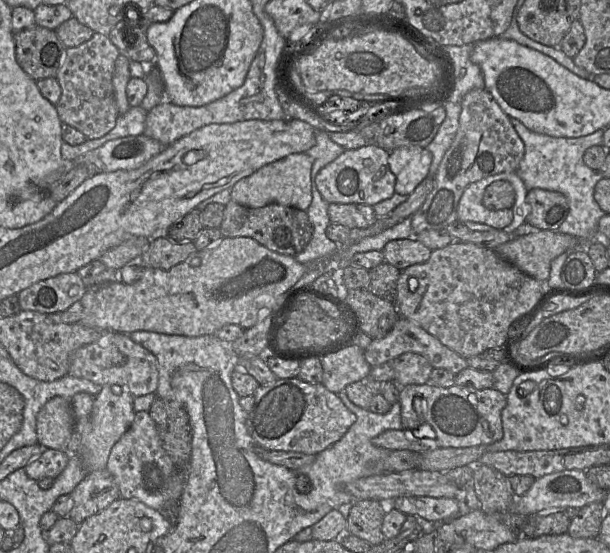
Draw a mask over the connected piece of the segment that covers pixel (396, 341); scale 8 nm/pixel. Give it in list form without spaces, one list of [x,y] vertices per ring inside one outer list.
[[[400,316],[392,330],[383,338],[373,339],[364,350],[366,361],[371,367],[394,360],[403,353],[413,352],[424,356],[433,368],[446,369],[453,374],[468,367],[466,358],[442,344],[435,336],[428,333],[415,322]]]

